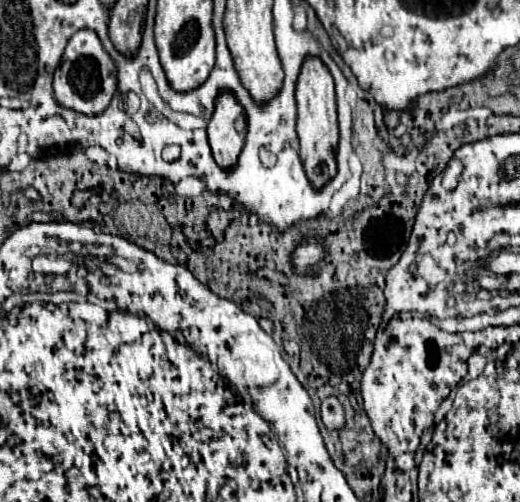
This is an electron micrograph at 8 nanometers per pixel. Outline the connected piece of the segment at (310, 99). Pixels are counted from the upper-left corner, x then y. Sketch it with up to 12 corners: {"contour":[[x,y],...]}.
{"contour":[[306,56],[298,84],[298,140],[320,188],[336,174],[334,80]]}

